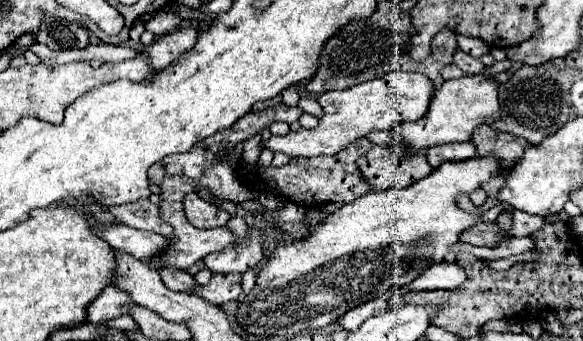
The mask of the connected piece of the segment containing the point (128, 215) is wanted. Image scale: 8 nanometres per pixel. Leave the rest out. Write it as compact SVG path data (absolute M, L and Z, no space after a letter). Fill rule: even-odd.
M136 200L132 204L120 204L108 208L108 212L122 224L138 228L138 230L148 230L156 232L162 236L172 234L172 226L162 222L158 206L154 206L150 200Z

